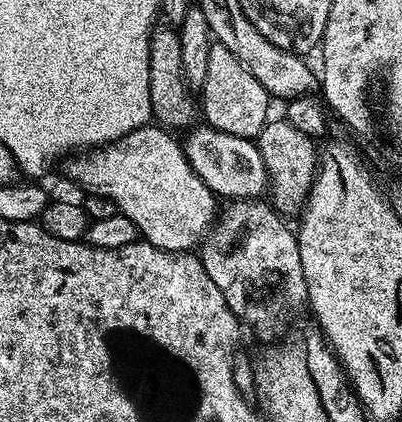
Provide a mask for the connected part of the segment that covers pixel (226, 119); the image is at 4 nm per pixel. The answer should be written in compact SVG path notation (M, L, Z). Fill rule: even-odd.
M212 42L209 49L209 65L206 66L205 81L201 88L201 115L206 126L217 129L221 133L229 133L233 137L254 140L261 129L269 122L267 115L268 93L261 82L253 77L253 73L225 47Z

